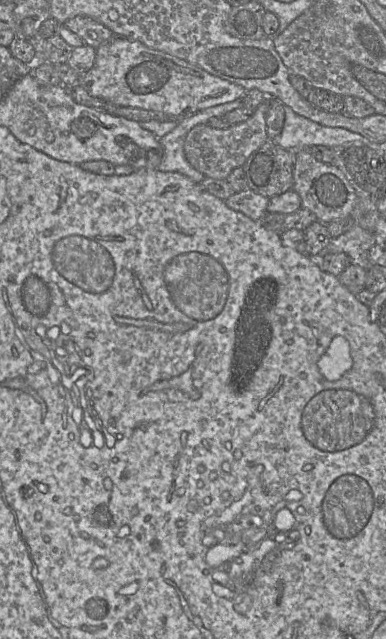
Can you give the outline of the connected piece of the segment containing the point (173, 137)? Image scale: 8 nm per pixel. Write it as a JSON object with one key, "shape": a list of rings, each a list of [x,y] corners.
{"shape":[[[182,119],[172,131],[159,138],[163,157],[157,169],[162,172],[180,173],[198,184],[207,177],[190,165],[184,152],[185,138],[195,126],[197,124],[186,125],[186,119]]]}

